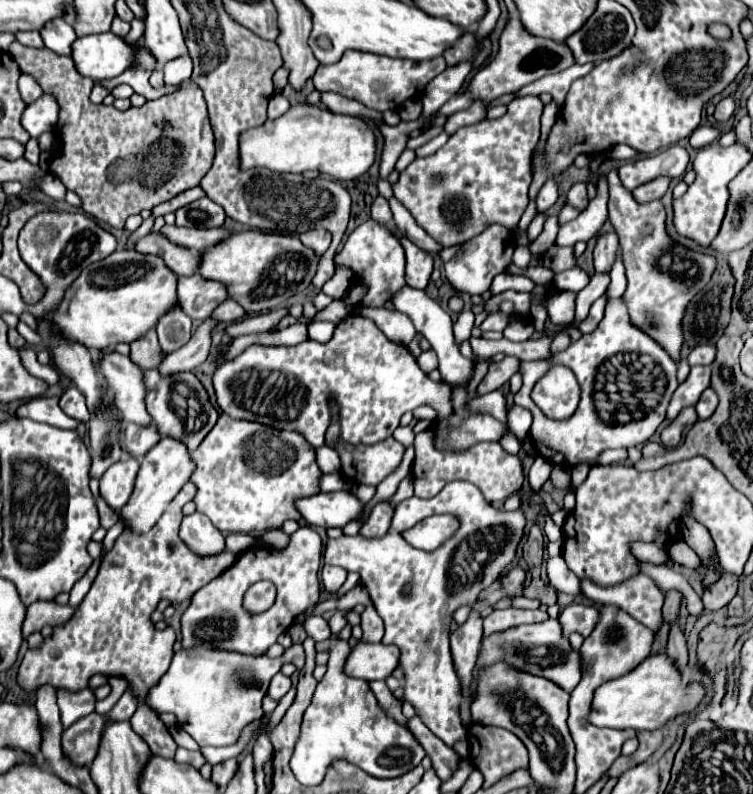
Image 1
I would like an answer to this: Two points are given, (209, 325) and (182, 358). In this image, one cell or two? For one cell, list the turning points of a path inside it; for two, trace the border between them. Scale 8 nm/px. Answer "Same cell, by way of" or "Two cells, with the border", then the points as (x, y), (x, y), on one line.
Same cell, by way of (197, 343)

